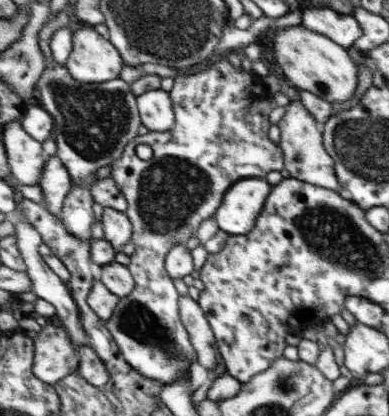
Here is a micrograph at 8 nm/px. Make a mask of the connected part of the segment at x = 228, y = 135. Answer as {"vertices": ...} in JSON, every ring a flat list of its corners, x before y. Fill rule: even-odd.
{"vertices":[[225,57,216,58,215,63,213,63,209,69,204,69,194,75,176,75,173,78,172,88,169,90,169,93,171,101,174,102,175,121,173,127,162,133,145,133,143,135,137,135,125,145,122,155,117,159,114,159,110,165,107,165,110,167,109,176,111,176,111,179,115,182,115,185,119,188,119,191,123,194,123,197,127,202,124,214,130,221,130,242,133,243,134,251,131,255,128,255,129,265,126,266,126,269,129,271,129,274,134,281,134,285,131,293,119,299,117,305,115,305,111,317,105,321,106,329,110,331,110,335,118,346,121,357,127,362,128,366,131,366,137,373,139,373,139,375,151,380,155,379,155,381,160,381,162,384,173,383,180,377,180,375,188,375,189,365,196,359,196,351,191,345,190,337,186,333,185,327,181,325,182,321,179,321,180,315,177,315,177,293,175,293,175,289,173,289,171,279,167,277,165,269,166,253,169,252,174,245,185,244,189,237,195,236,199,224,201,224,203,220,211,218,217,209,221,207,222,197,229,191,231,184,245,178,263,178,269,171,281,171,281,169,285,167,285,159,282,157,282,148,267,139,267,127,269,127,267,113,272,109,269,109,269,101,267,101,265,89,263,89,261,83,257,83,257,79,255,79,253,75,245,73,245,70,241,69,241,67,239,69,232,67],[139,143,149,145,152,151,150,159,143,160,135,156,135,145,139,145]]}

